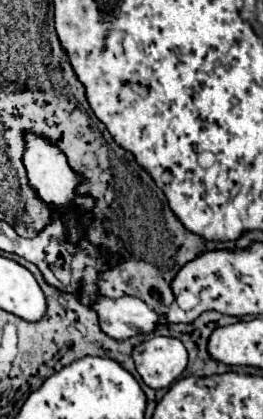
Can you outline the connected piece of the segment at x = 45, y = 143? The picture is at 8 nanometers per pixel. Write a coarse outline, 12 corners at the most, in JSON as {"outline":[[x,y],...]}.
{"outline":[[24,133],[28,183],[44,203],[94,221],[92,195],[76,193],[84,177],[40,133]]}

